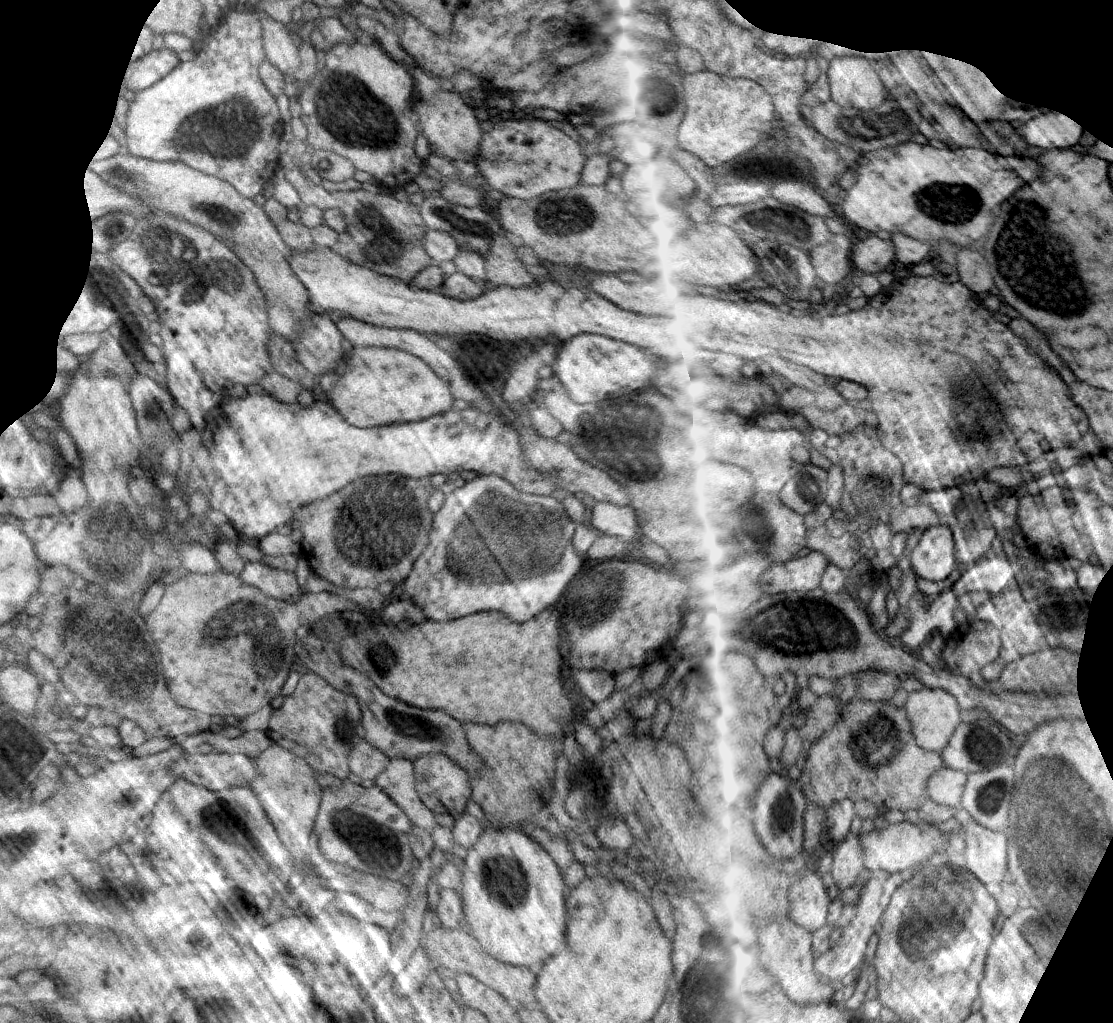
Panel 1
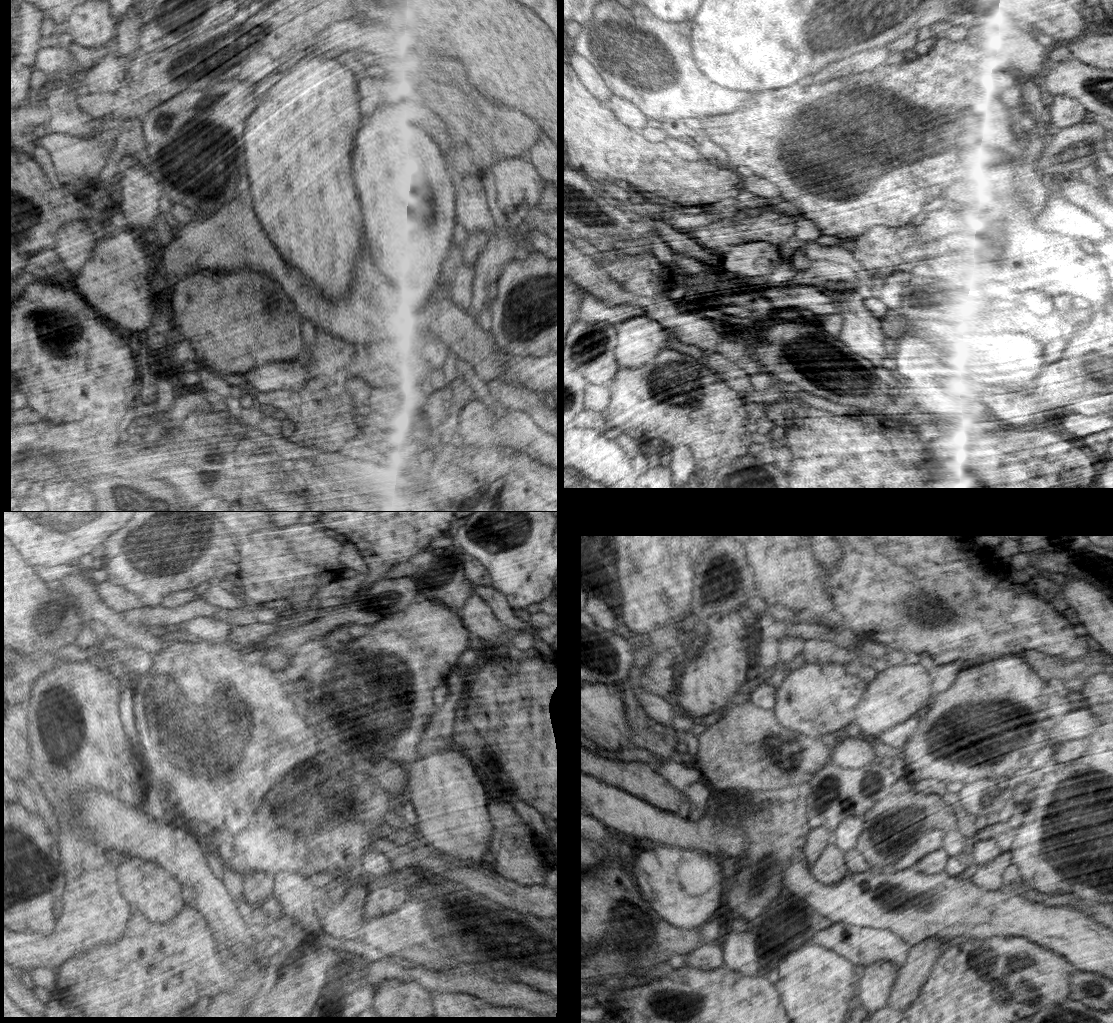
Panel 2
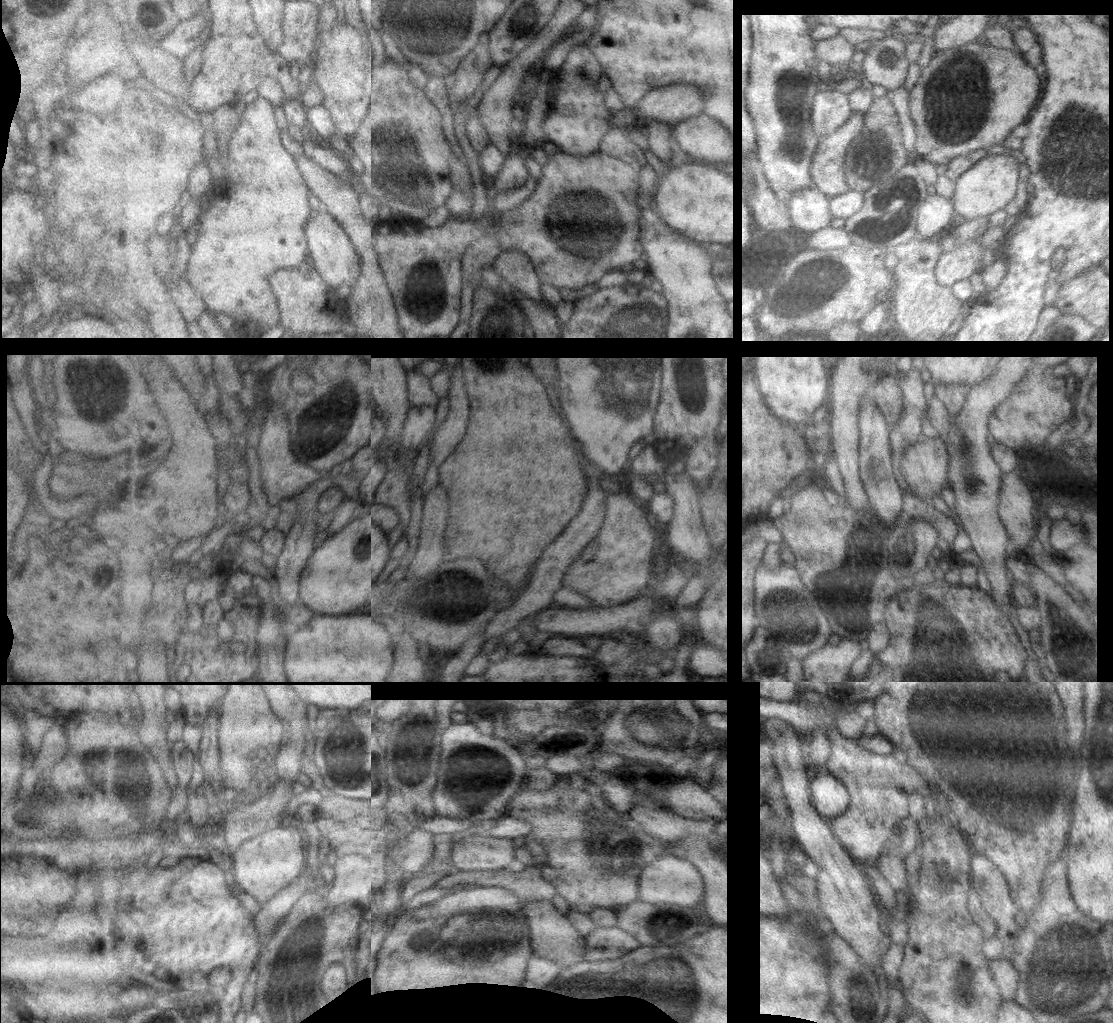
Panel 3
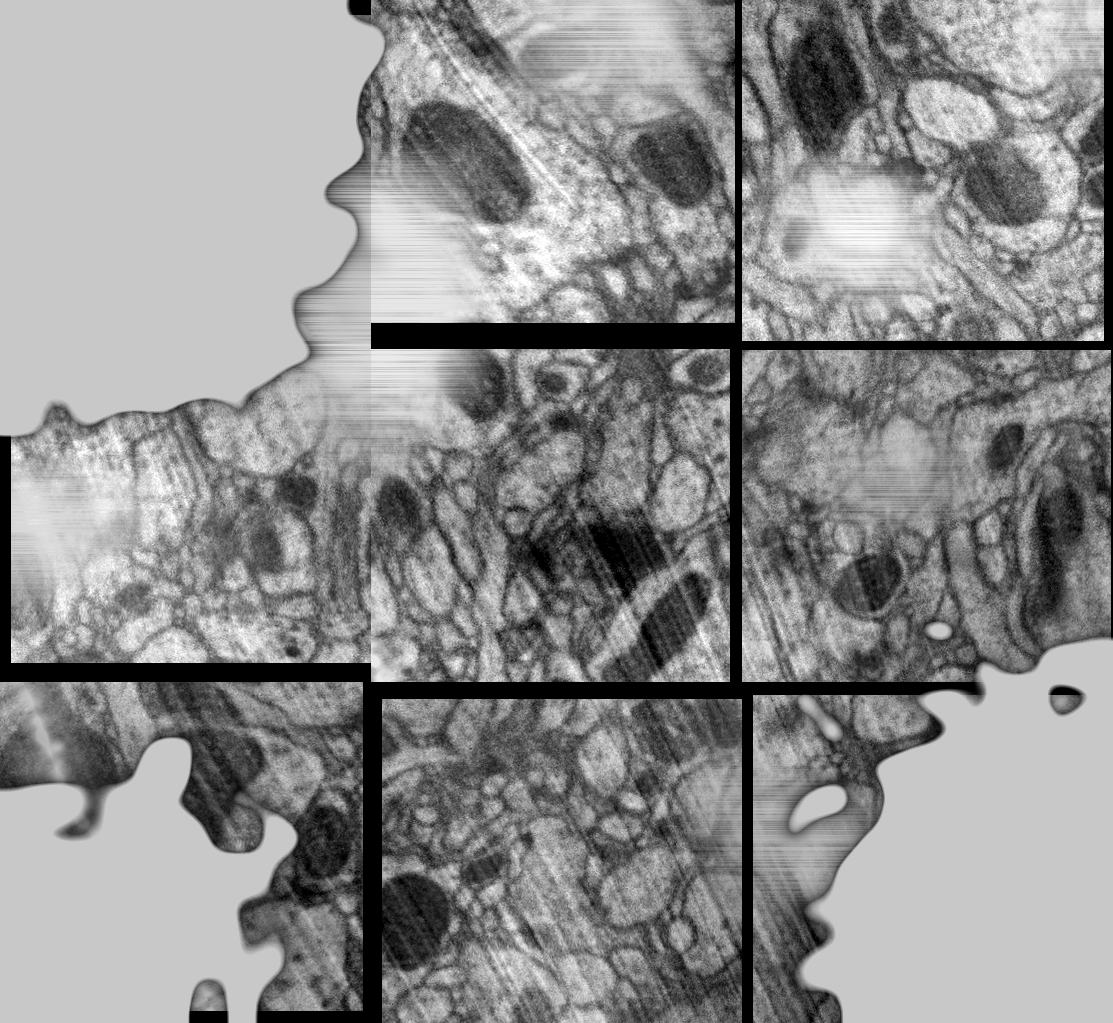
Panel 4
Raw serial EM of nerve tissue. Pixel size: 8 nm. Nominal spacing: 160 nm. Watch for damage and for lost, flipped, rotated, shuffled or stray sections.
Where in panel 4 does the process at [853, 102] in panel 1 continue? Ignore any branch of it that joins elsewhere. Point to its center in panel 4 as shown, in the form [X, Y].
[679, 501]

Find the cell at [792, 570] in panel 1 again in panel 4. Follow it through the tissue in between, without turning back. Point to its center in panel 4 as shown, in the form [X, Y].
[621, 826]

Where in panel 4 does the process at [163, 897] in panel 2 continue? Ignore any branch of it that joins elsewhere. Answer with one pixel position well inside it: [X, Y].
[910, 450]

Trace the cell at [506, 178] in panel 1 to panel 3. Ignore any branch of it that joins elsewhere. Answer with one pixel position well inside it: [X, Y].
[951, 269]

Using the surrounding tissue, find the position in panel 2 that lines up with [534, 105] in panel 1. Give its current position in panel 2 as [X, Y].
[851, 636]

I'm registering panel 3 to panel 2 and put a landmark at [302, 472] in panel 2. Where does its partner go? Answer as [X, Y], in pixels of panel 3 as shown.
[134, 673]

